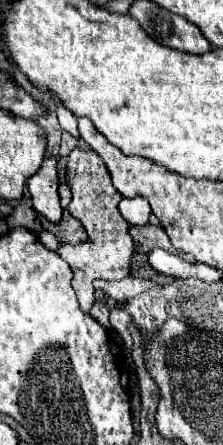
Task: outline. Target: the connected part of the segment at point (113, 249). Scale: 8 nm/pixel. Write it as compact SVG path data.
M74 149L68 155L68 167L66 167L66 181L72 189L72 201L68 205L68 211L72 217L76 217L82 227L88 233L88 241L78 245L62 245L58 255L70 265L74 279L72 287L76 291L76 297L80 301L82 311L90 313L94 305L94 279L108 279L108 281L120 281L130 275L130 259L134 255L134 241L130 235L130 223L120 215L118 203L120 193L114 189L110 171L102 163L102 159L94 151Z

